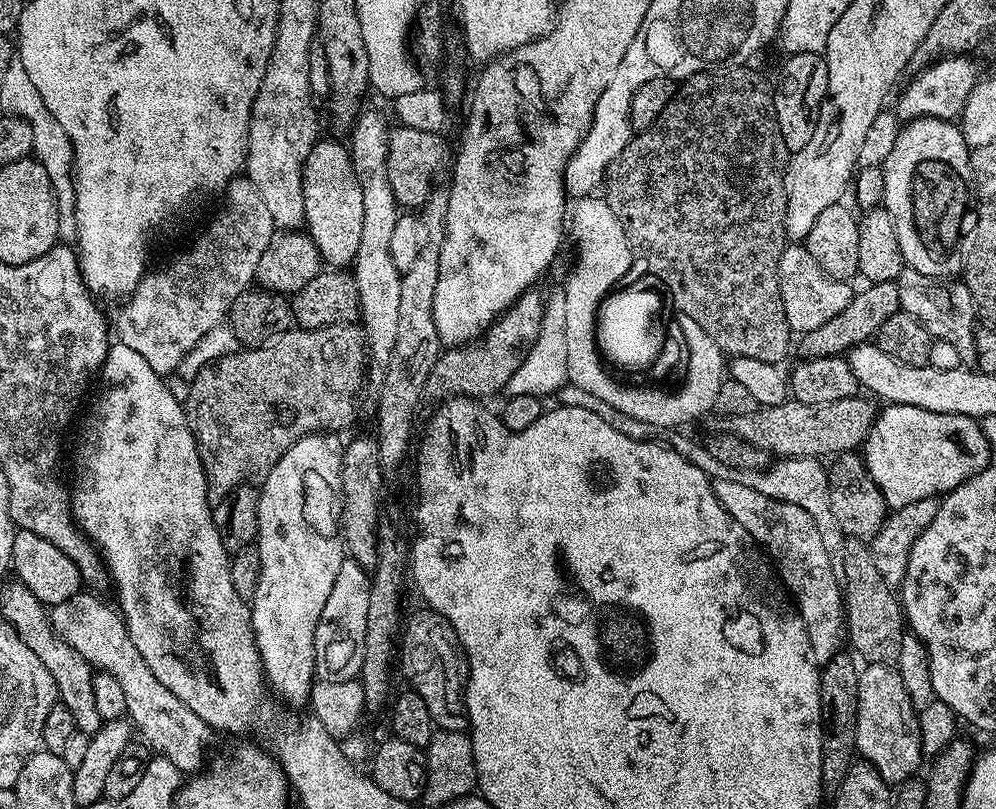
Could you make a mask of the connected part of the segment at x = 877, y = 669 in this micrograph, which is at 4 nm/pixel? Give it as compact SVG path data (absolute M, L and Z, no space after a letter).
M868 664L859 669L858 718L856 719L856 752L890 786L901 784L921 770L920 760L924 756L920 741L918 710L912 705L910 694L906 694L906 682L890 664Z

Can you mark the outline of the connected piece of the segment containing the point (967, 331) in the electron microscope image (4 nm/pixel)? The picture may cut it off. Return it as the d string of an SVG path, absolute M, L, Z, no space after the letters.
M907 266L900 272L895 283L898 297L901 298L900 311L915 318L933 340L950 342L950 346L958 350L965 365L975 365L978 313L968 287L963 282L941 282L939 279L923 276L918 274L918 270Z

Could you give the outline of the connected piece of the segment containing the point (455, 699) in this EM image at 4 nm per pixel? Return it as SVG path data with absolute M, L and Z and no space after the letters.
M427 606L405 619L398 637L398 672L404 675L409 689L426 702L430 718L437 729L463 732L468 728L468 713L464 707L464 689L468 687L468 658L460 645L454 626L442 614Z

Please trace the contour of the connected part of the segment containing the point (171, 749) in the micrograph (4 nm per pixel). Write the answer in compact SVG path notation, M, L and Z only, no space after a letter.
M82 590L66 602L51 605L50 615L52 629L56 631L58 638L62 638L62 642L66 642L66 646L74 646L74 650L78 650L78 654L82 654L82 658L86 658L86 662L90 662L93 669L109 672L114 674L114 678L118 678L122 691L126 693L127 719L138 733L139 739L147 744L153 753L174 762L181 774L199 773L203 769L200 767L204 764L204 751L214 736L213 729L209 728L206 722L202 722L202 718L198 718L198 714L194 714L194 710L190 710L186 702L182 702L182 698L174 698L174 694L170 694L170 690L166 690L166 686L162 686L162 682L154 678L150 666L146 666L146 658L138 654L138 646L134 646L134 642L130 640L124 618L119 611L113 605L111 608L110 605L103 604L98 597L91 596L88 590Z

